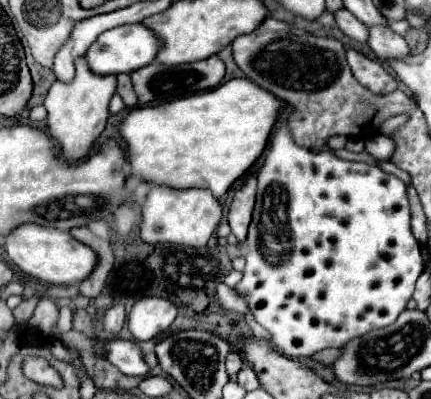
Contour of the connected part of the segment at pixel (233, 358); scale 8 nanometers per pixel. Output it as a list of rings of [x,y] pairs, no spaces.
[[[232,351],[232,353],[228,355],[228,359],[226,359],[226,369],[228,369],[230,379],[234,381],[234,379],[236,379],[236,373],[242,369],[242,357],[240,357],[236,351]]]

